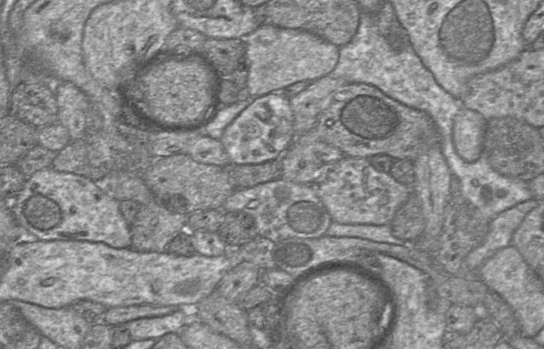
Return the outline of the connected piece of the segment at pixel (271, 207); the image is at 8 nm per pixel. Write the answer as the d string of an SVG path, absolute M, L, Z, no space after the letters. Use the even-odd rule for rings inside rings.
M278 178L248 188L236 188L222 206L224 212L240 211L249 214L255 222L257 236L278 243L288 238L318 238L325 234L333 222L330 214L312 186Z

